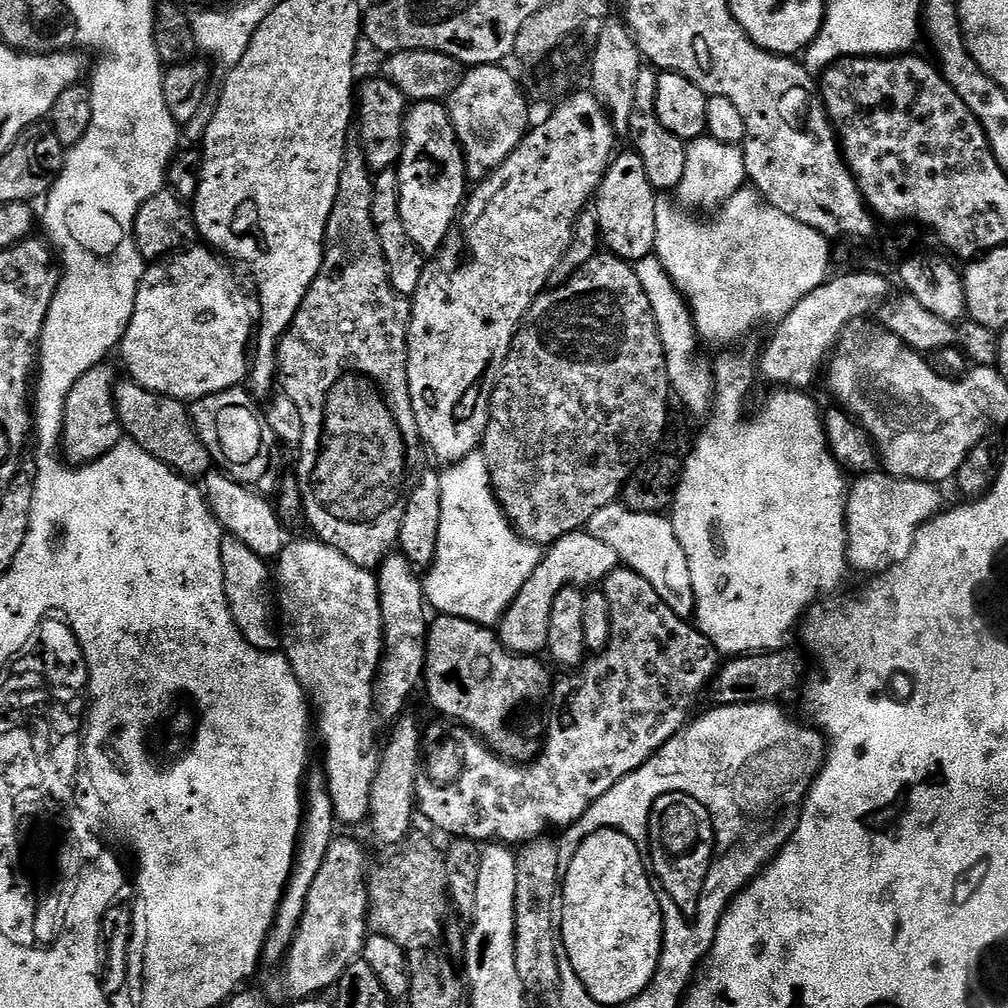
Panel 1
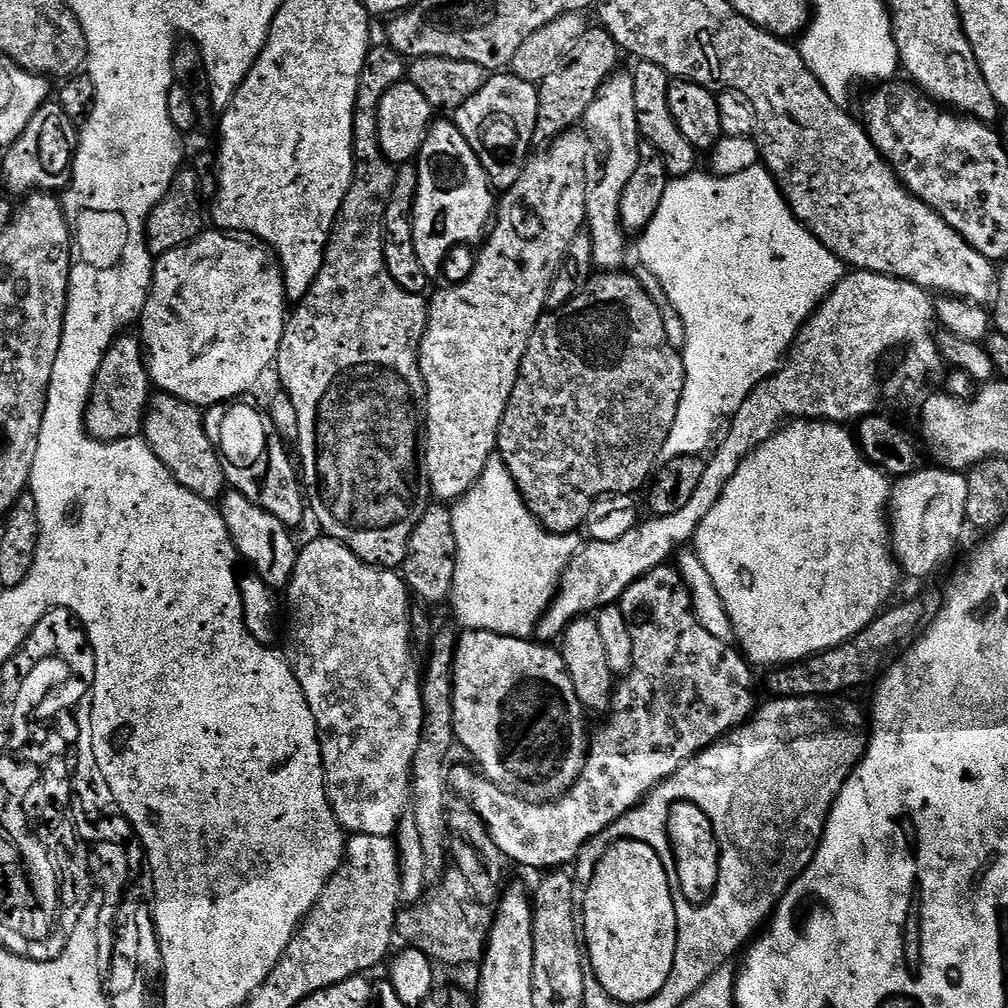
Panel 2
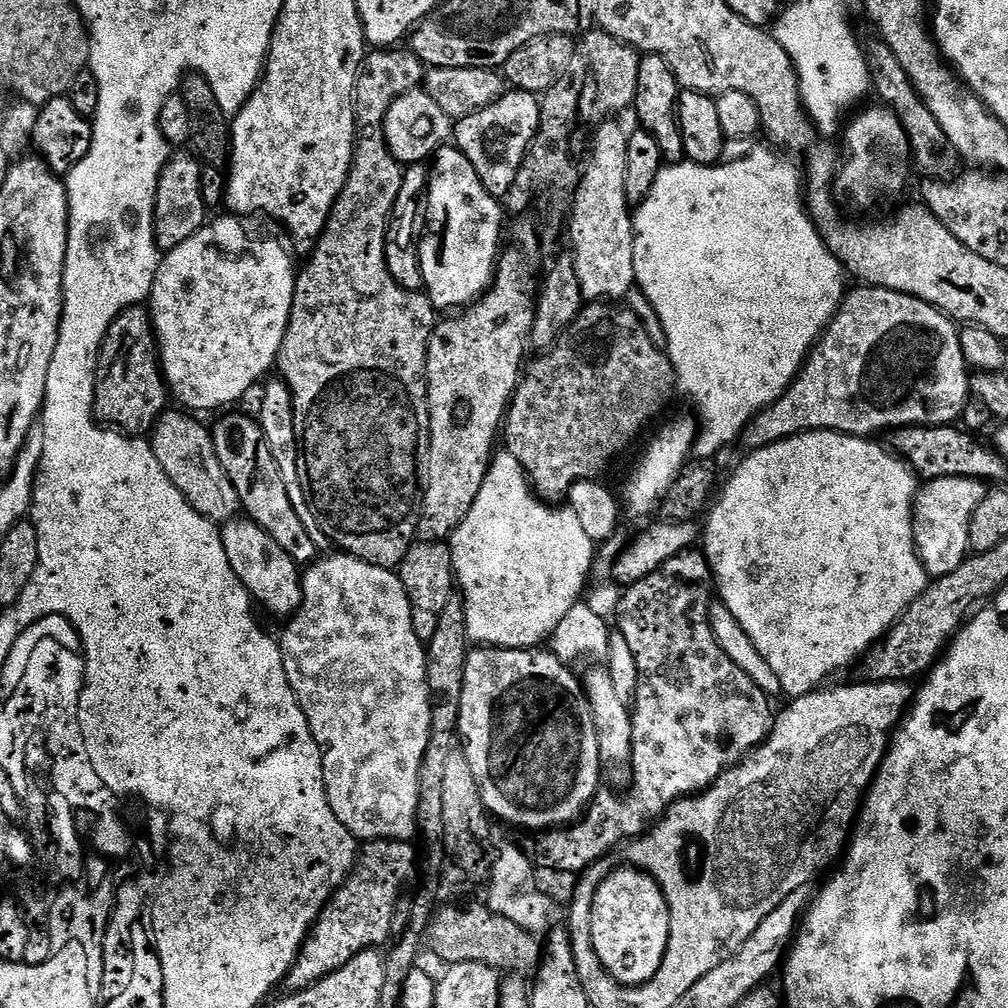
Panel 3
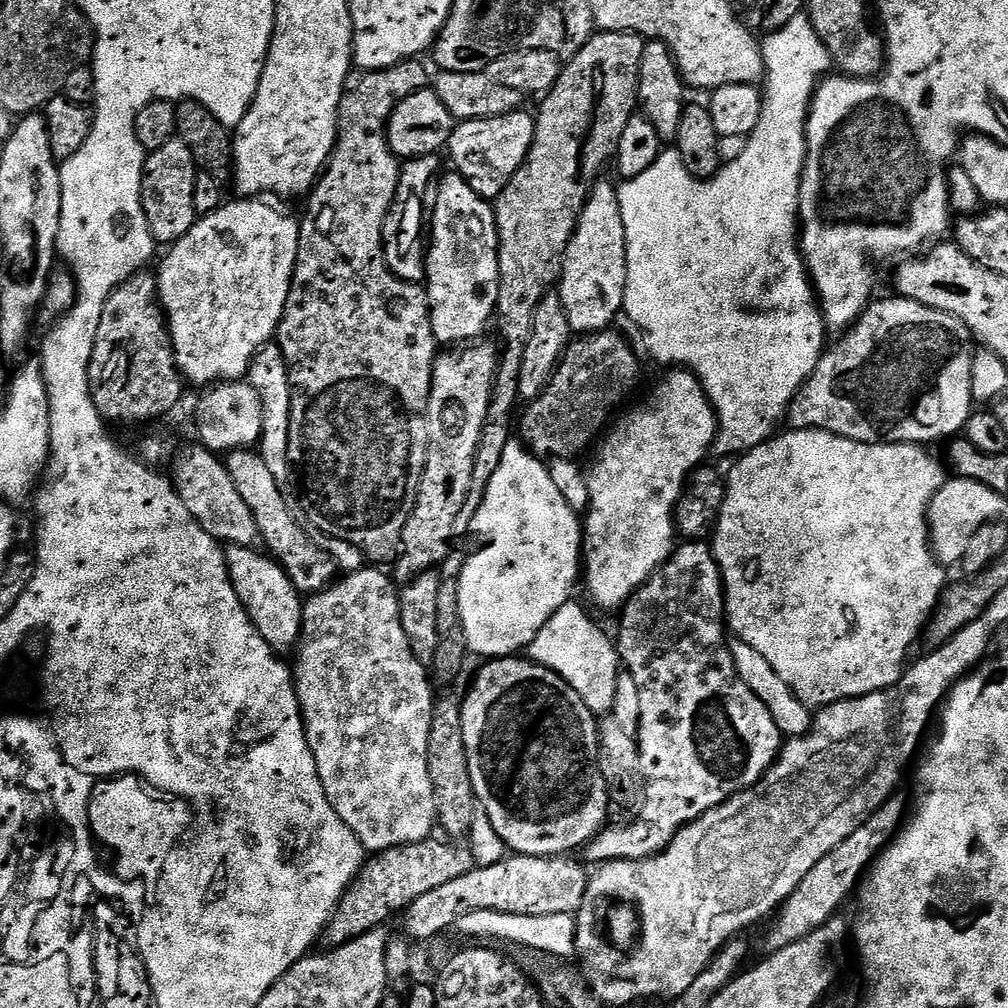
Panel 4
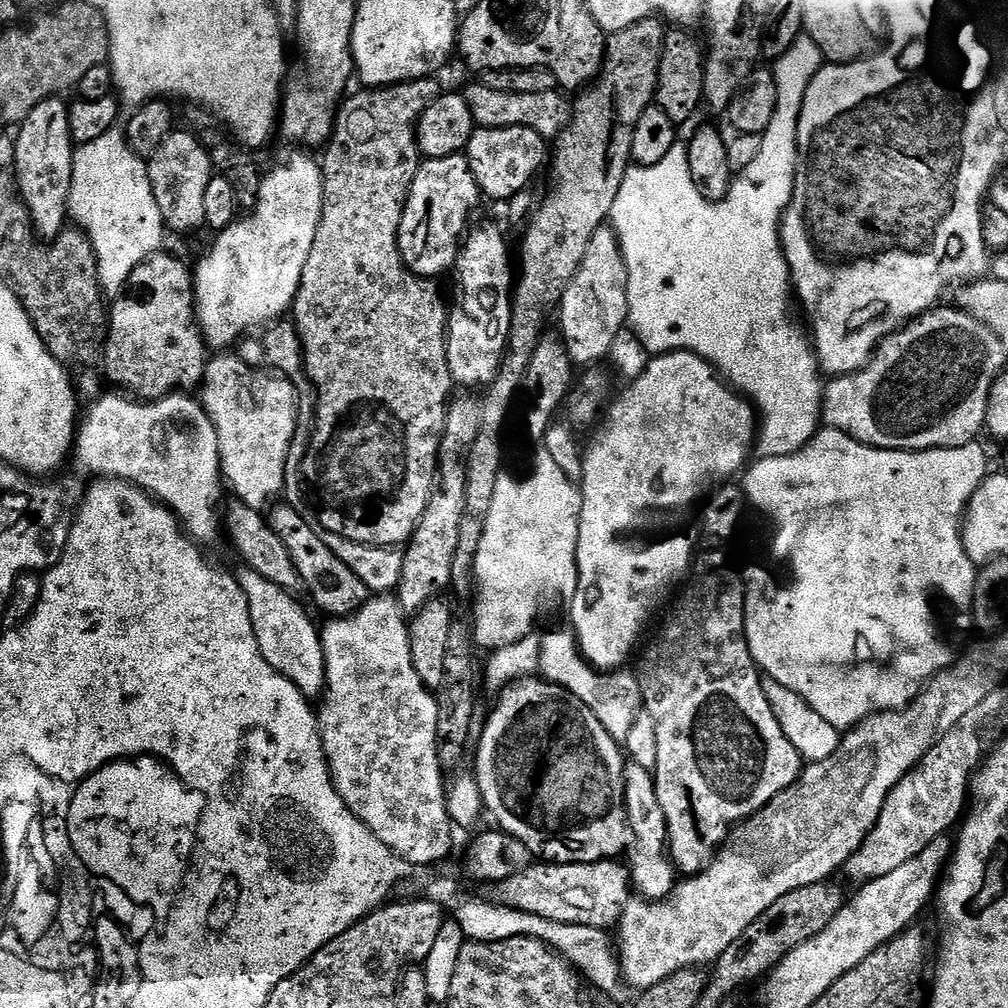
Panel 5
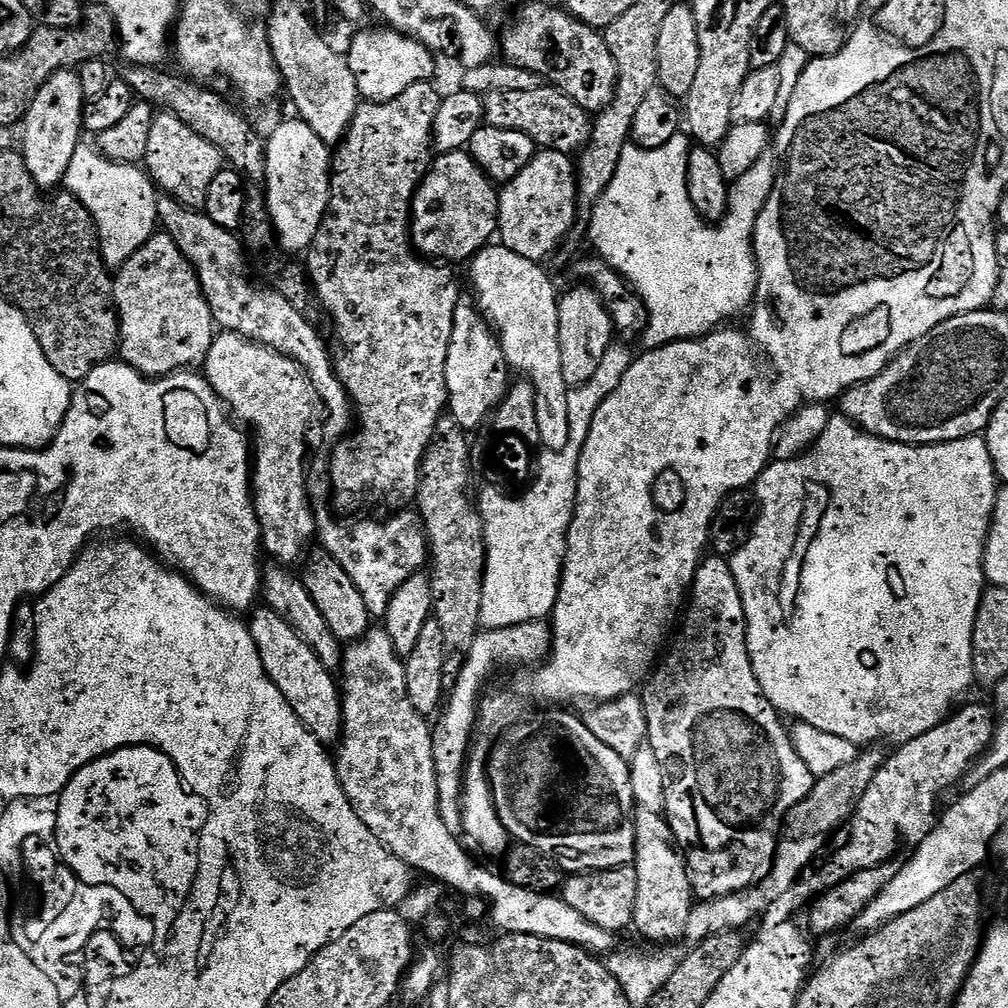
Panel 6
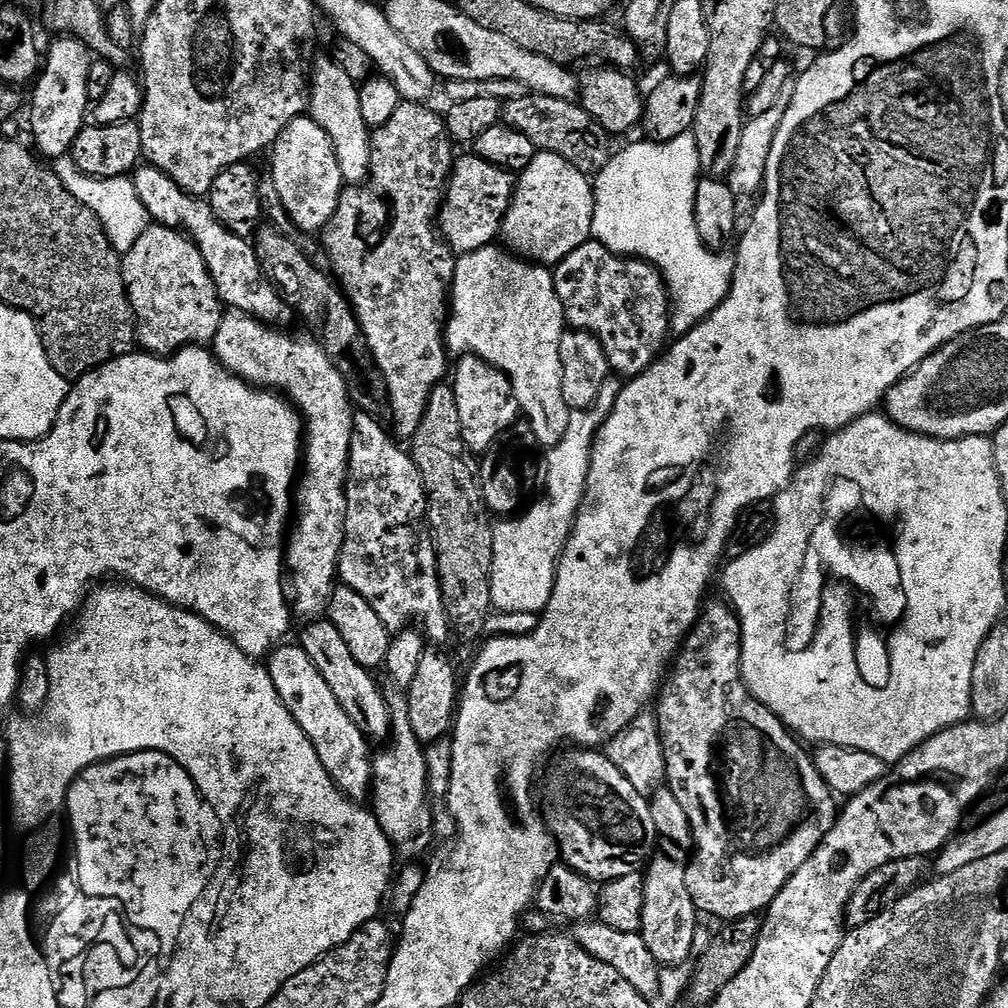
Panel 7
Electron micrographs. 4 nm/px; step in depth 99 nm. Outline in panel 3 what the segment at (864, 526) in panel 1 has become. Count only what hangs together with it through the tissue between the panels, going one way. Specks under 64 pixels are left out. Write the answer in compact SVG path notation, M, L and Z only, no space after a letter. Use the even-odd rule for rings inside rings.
M970 477L929 480L917 491L912 510L912 533L916 535L916 551L920 553L924 571L929 577L950 575L969 555L968 531L971 516L985 493L985 485Z

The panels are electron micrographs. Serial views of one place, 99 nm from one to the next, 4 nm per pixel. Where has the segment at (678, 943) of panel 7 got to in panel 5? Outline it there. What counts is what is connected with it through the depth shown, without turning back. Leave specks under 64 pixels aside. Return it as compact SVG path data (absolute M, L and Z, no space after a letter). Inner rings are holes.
M629 763L624 770L624 806L627 810L627 824L629 836L625 844L624 860L629 871L629 879L633 887L638 888L637 892L643 899L652 902L659 902L667 899L675 891L678 882L675 865L667 856L667 828L665 826L665 815L658 802L655 777L645 768L634 763Z

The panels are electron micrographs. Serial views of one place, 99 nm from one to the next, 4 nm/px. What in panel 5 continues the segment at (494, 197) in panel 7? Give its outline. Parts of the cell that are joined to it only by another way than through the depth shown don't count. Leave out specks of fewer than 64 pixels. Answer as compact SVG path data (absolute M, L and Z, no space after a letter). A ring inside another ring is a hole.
M467 155L434 156L421 163L408 191L408 201L404 203L406 224L400 224L400 229L410 232L420 230L420 224L428 224L426 236L396 236L402 262L414 275L440 278L443 272L448 274L455 269L456 255L460 253L460 245L470 228L468 219L479 206L480 200L482 201L482 193L468 165ZM418 188L426 188L428 192L418 192ZM424 194L426 198L422 198ZM422 202L428 206L422 208Z

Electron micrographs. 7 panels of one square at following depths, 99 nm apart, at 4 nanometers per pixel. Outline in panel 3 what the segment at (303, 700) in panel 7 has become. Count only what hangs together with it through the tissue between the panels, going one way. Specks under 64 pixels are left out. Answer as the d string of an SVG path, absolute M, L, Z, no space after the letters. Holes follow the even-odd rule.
M237 518L229 520L220 528L220 537L222 538L222 546L226 550L226 558L230 562L230 566L234 570L234 574L239 578L244 587L248 589L253 601L257 605L260 604L268 612L273 612L276 616L291 617L292 613L300 609L302 602L302 572L296 561L292 560L288 554L280 546L278 542L274 542L274 538L265 528L258 526L250 518Z

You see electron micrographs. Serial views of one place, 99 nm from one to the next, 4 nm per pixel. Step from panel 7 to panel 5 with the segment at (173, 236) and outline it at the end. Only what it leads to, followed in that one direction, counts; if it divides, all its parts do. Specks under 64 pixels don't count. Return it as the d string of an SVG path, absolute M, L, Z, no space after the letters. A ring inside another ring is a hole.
M155 252L140 263L130 274L126 291L117 295L113 304L111 301L110 315L106 320L106 339L102 345L105 374L120 387L117 389L144 402L160 400L177 390L195 389L204 378L206 345L196 323L190 268L178 257L167 256L166 252Z

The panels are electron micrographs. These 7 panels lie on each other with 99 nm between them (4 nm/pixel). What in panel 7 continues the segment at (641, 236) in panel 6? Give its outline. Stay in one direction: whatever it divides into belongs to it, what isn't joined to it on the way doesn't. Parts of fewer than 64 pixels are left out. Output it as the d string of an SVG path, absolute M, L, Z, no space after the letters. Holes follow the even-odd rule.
M691 133L679 135L678 138L671 139L670 142L658 143L656 141L641 140L624 148L613 155L611 161L602 171L598 173L594 180L595 204L593 206L593 226L591 235L600 243L607 246L611 252L619 252L621 256L630 256L655 264L658 271L664 276L664 285L668 287L668 299L672 301L672 326L671 331L676 334L689 332L691 328L701 324L703 320L714 309L716 309L728 296L728 291L732 289L732 275L736 269L736 262L731 253L724 250L708 248L698 234L696 215L694 214L694 194L697 193L697 182L701 177L701 158L698 155L698 146Z

